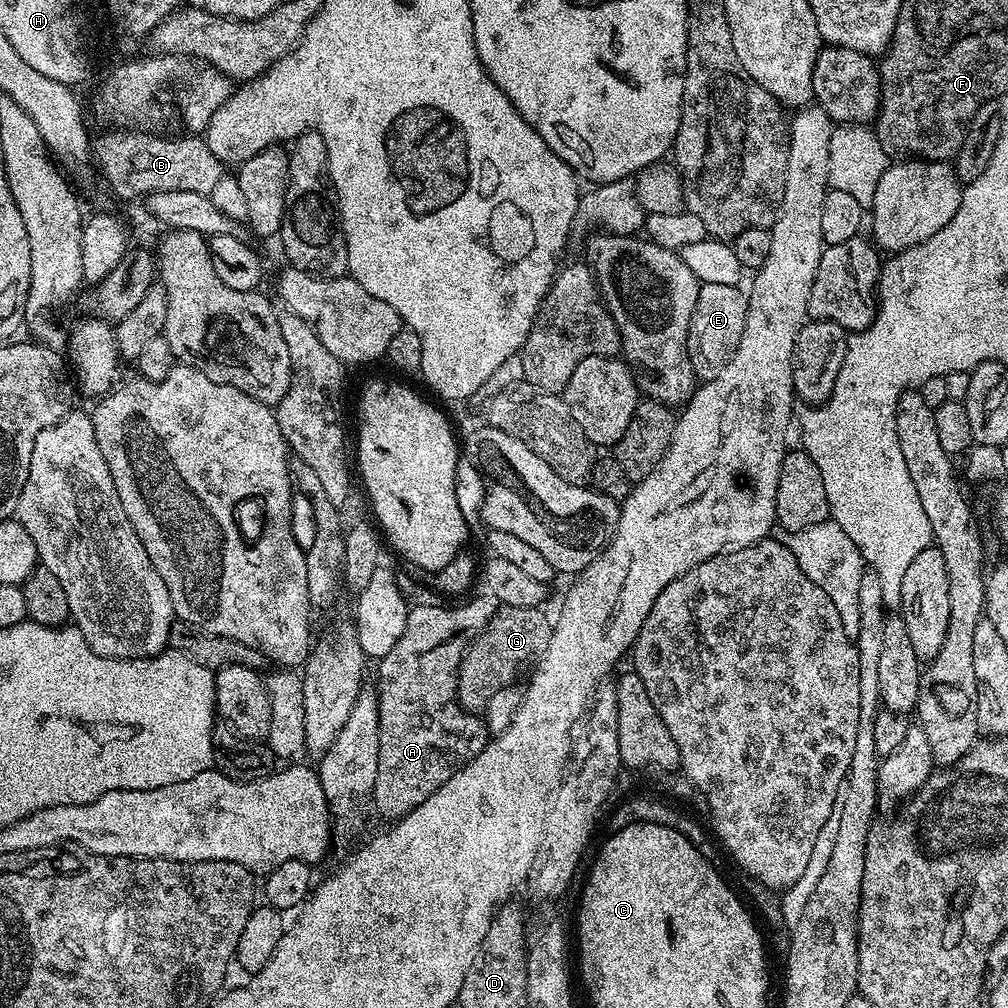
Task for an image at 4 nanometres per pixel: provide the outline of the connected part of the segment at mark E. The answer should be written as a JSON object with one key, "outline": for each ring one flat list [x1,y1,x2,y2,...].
{"outline":[[700,285,698,302,694,302,694,314,690,318,688,331,688,357,697,381,718,378,722,366,726,366,726,362,730,362,730,358,738,350,738,342,742,338,742,330,748,317,748,297,740,291,734,285]]}

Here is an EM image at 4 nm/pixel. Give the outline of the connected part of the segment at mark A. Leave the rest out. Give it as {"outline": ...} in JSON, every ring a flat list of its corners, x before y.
{"outline":[[484,590,481,593,481,596,473,595,471,598,468,598,473,598,473,600,465,599,463,602,453,603,456,604,453,608,449,608,449,606,444,604,440,606,409,607,408,617,406,618,406,630,402,630,398,642,394,642,394,650,390,650,390,654,379,657,378,664,380,664,380,669,376,672,376,685,374,685,376,701,378,702,378,778,376,779,376,788,372,791,371,799,374,801,374,804,376,800,377,814,382,819,388,820,384,822,401,820,410,810,422,806,422,802,426,802,426,798,430,798,430,794,434,794,434,790,441,788,463,764,470,763,474,757,482,754,482,750,488,744,490,733,483,719,479,715,461,708,460,702,456,698,456,672,460,668,464,651,467,650,470,641,488,625,490,618,494,618,497,608,501,607,499,598,492,592]]}

